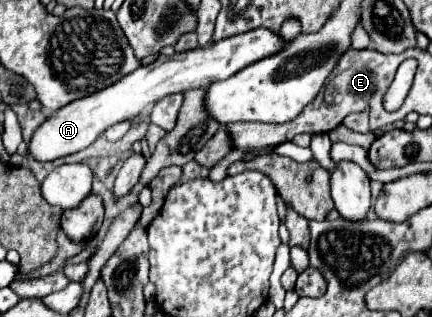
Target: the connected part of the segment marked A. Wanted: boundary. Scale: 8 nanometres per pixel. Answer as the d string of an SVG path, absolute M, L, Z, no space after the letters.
M257 28L239 36L219 40L205 48L195 48L191 52L175 52L173 56L161 54L153 64L137 68L135 72L123 76L123 80L115 82L111 88L103 88L101 92L95 92L87 98L73 100L61 110L57 110L55 114L51 114L51 118L47 118L33 132L25 152L37 162L49 162L49 160L75 154L87 148L89 144L93 144L97 136L103 134L109 126L123 122L123 120L131 120L137 114L149 112L153 104L159 102L161 98L175 94L175 92L185 92L191 88L201 88L219 80L227 80L229 76L253 64L255 60L261 60L263 56L271 56L279 52L283 44L285 42L281 36L275 36L267 28Z

